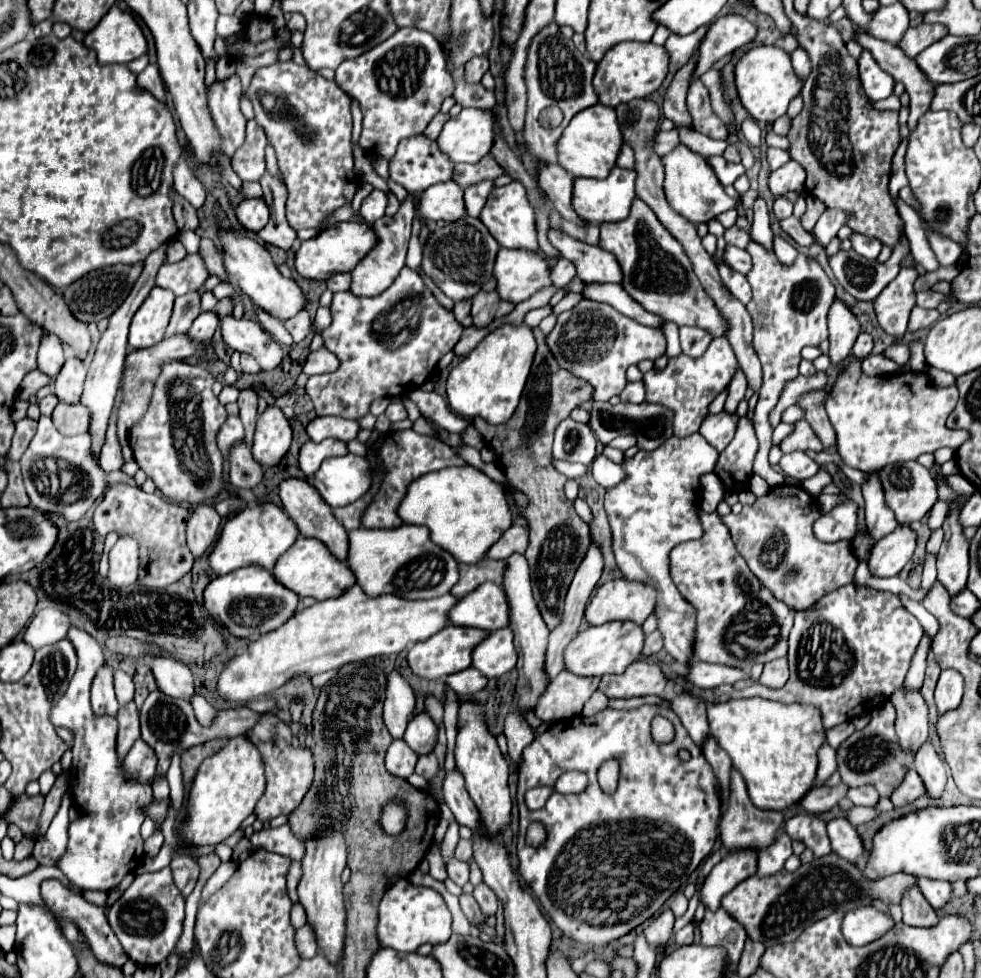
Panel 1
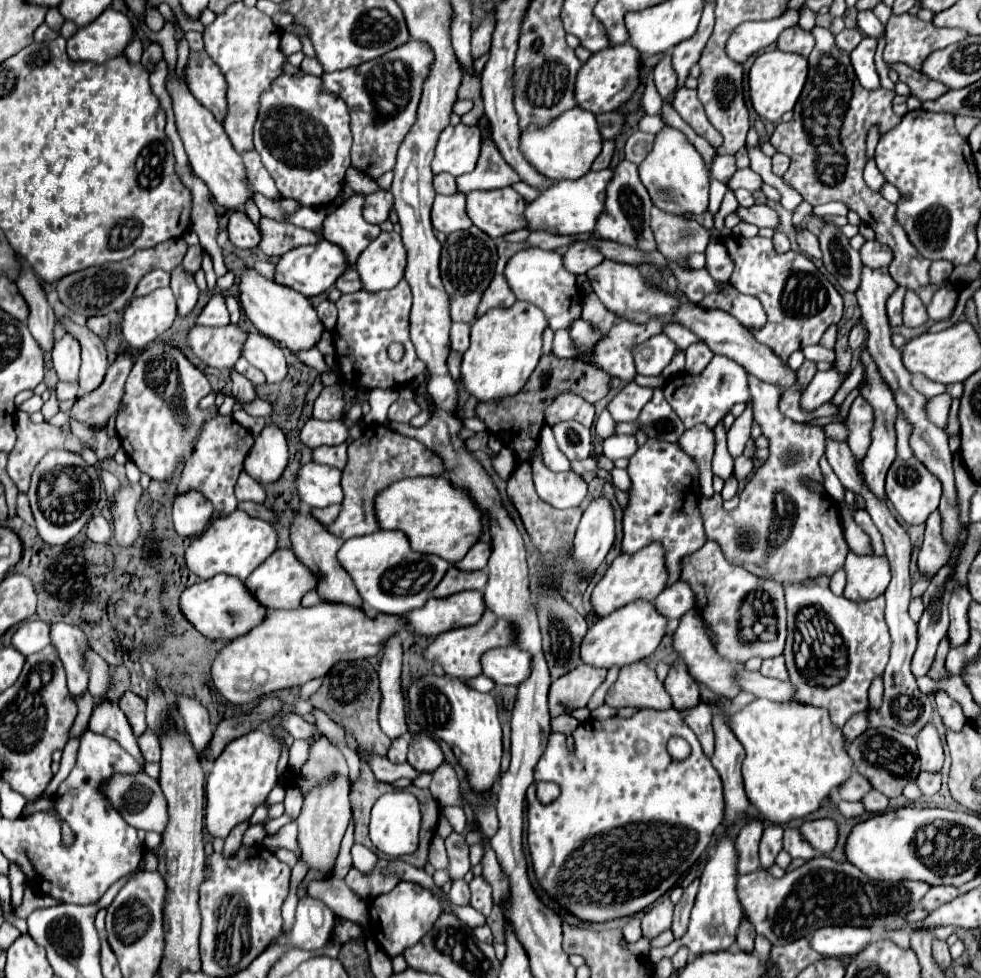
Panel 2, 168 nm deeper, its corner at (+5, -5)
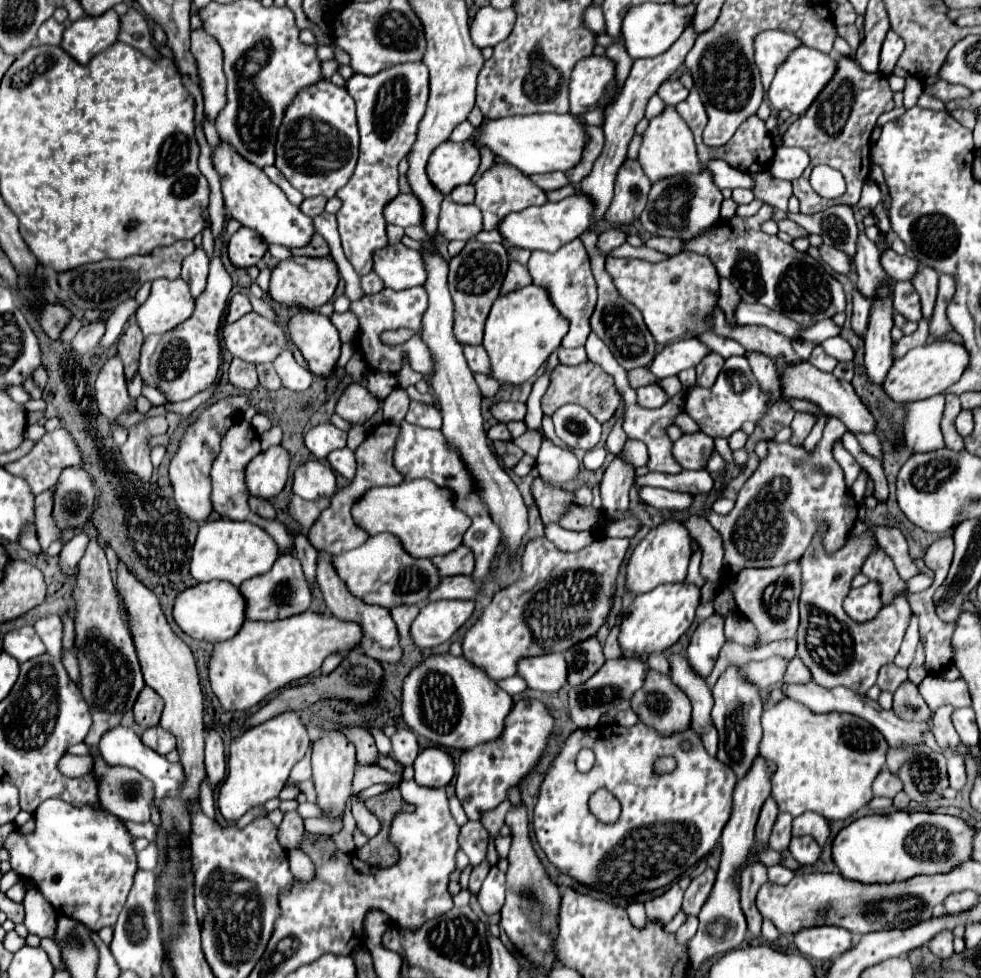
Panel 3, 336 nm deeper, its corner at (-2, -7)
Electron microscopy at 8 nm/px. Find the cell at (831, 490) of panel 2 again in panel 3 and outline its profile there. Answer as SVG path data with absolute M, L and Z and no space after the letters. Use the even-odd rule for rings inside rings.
M840 444L834 446L834 460L836 460L836 462L840 464L840 468L844 470L844 480L846 480L846 486L850 488L850 486L854 484L854 480L858 478L858 474L862 472L860 464L858 464Z

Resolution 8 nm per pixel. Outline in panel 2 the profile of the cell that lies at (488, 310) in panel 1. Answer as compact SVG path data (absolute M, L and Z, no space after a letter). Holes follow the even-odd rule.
M497 274L497 276L491 280L489 288L485 290L485 294L483 294L483 298L481 298L481 304L479 304L479 310L477 310L477 318L479 318L481 314L485 314L489 308L495 308L495 306L507 306L507 308L509 308L515 300L517 300L517 298L515 298L515 294L509 290L509 284L505 282L505 276L503 276L503 274Z

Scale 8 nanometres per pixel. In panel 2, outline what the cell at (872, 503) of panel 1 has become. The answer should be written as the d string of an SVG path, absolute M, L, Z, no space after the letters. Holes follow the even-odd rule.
M867 348L861 350L859 354L859 364L863 366L865 370L865 376L861 380L861 390L859 390L859 396L863 396L871 408L873 408L873 430L871 430L871 446L863 458L863 478L867 480L869 488L873 494L877 494L879 498L885 500L885 474L889 470L889 466L893 464L895 456L897 456L897 434L895 434L895 420L897 420L897 404L893 400L893 394L889 390L887 384L883 384L883 378L877 370L877 364L873 362L873 358L869 358L869 352Z

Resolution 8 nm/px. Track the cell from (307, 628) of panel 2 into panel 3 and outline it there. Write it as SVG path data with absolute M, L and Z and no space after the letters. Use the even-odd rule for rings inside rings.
M306 610L272 622L246 620L232 640L216 644L208 664L210 686L226 710L248 710L270 692L314 674L330 654L358 648L362 636L358 624L318 610Z

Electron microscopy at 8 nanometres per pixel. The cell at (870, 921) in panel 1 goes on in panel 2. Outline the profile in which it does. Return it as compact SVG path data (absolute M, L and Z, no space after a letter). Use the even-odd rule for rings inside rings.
M827 926L811 934L811 948L821 956L853 956L861 952L873 934L869 928L853 926Z

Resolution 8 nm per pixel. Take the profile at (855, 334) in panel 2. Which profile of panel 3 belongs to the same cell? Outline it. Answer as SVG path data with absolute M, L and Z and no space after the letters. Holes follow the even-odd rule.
M854 292L854 310L852 310L852 330L856 336L864 336L870 322L870 302L860 296L860 292Z

